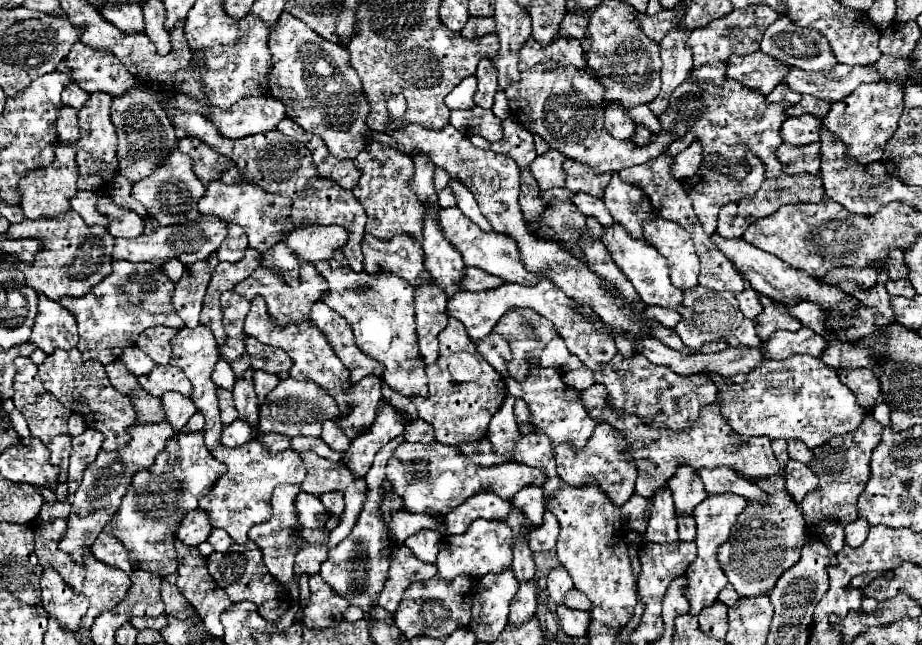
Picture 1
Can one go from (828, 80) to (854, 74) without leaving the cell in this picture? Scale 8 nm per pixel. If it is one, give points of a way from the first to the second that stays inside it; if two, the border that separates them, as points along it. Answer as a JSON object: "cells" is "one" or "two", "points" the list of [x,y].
{"cells":"one","points":[[836,86]]}

